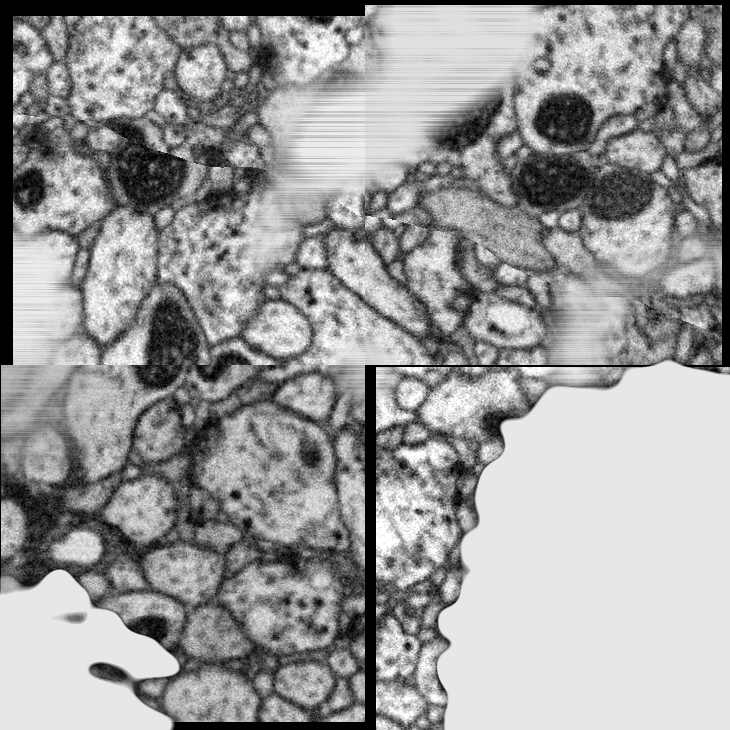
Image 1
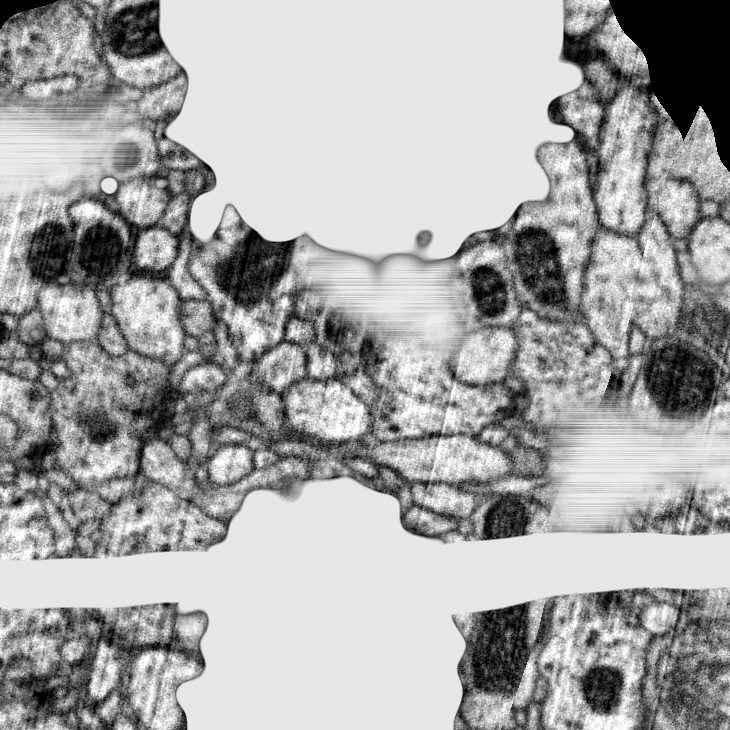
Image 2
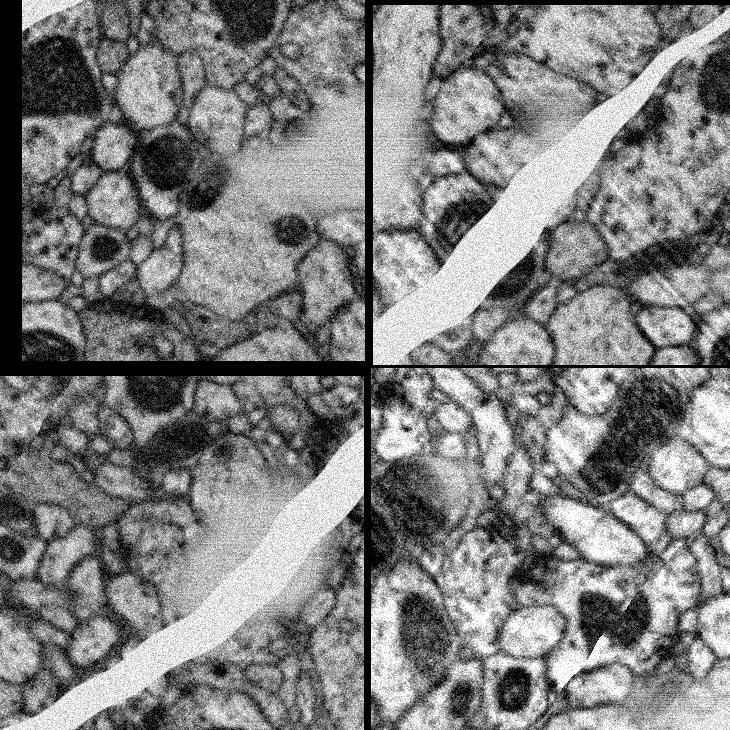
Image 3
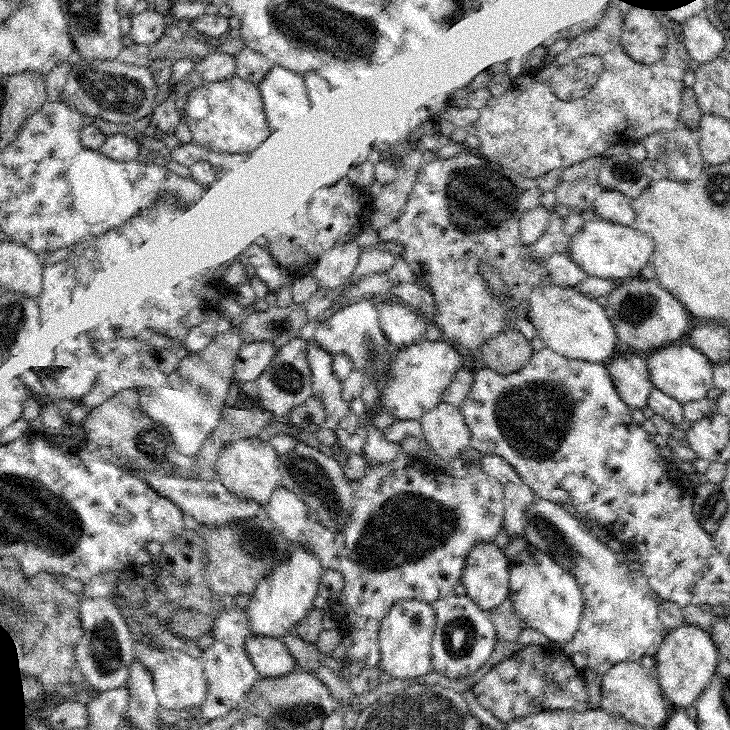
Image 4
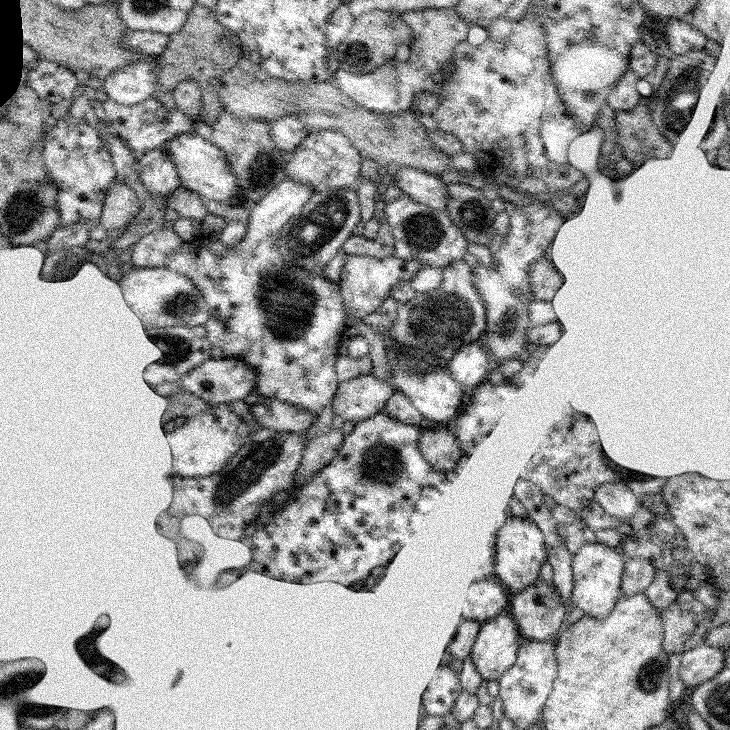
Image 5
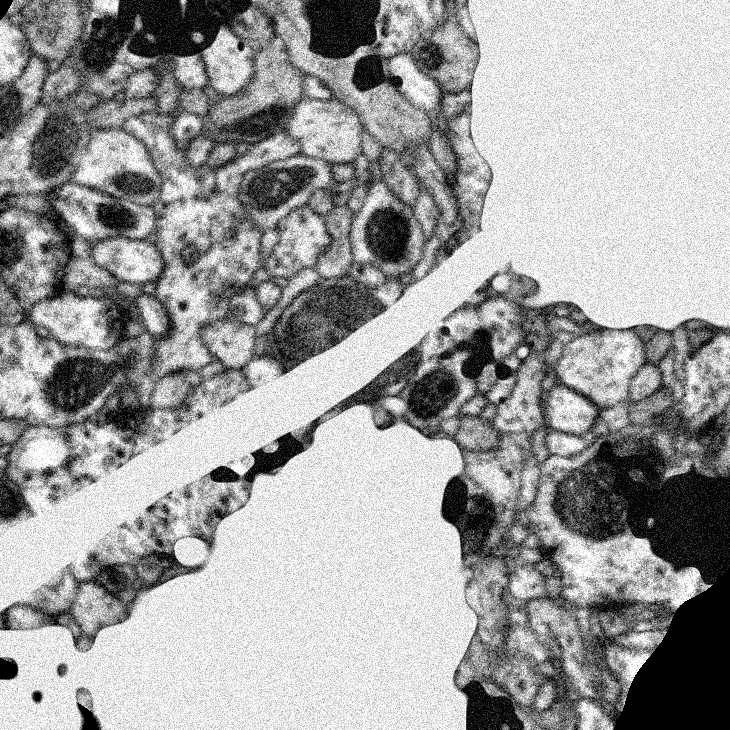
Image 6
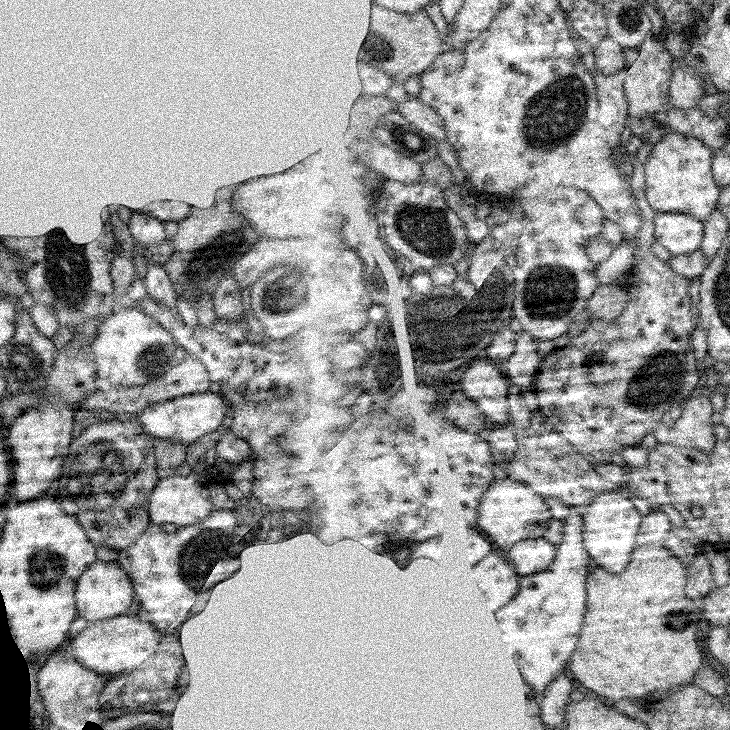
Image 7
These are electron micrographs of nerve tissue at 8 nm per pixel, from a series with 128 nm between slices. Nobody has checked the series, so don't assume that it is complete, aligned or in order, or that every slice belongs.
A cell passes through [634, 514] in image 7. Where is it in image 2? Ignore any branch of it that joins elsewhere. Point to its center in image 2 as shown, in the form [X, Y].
[70, 311]

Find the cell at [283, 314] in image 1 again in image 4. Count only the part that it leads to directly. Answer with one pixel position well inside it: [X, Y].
[406, 634]

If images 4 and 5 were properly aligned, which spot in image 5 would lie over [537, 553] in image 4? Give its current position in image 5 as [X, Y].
[261, 430]

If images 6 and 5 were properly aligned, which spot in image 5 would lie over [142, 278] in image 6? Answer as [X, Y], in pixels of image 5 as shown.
[222, 390]

